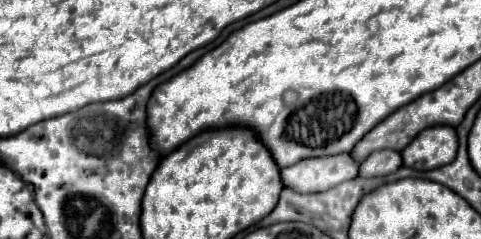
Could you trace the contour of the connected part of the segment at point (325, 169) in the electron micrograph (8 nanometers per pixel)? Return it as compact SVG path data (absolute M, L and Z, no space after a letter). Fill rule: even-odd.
M349 154L327 156L327 158L307 158L281 170L283 186L291 186L291 190L299 190L299 194L329 190L339 182L357 178L357 164L349 158Z

